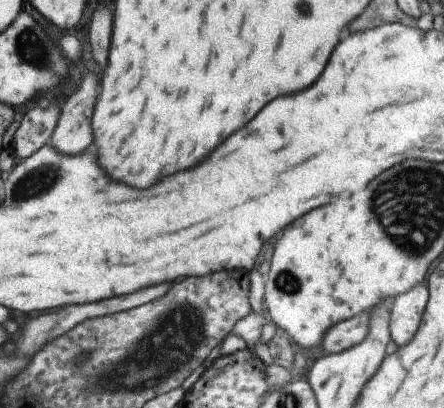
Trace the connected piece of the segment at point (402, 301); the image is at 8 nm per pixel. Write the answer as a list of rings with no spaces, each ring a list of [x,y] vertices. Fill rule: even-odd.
[[[418,284],[392,299],[388,330],[390,340],[398,347],[406,346],[411,336],[415,334],[421,314],[427,304],[427,294],[427,287]]]

